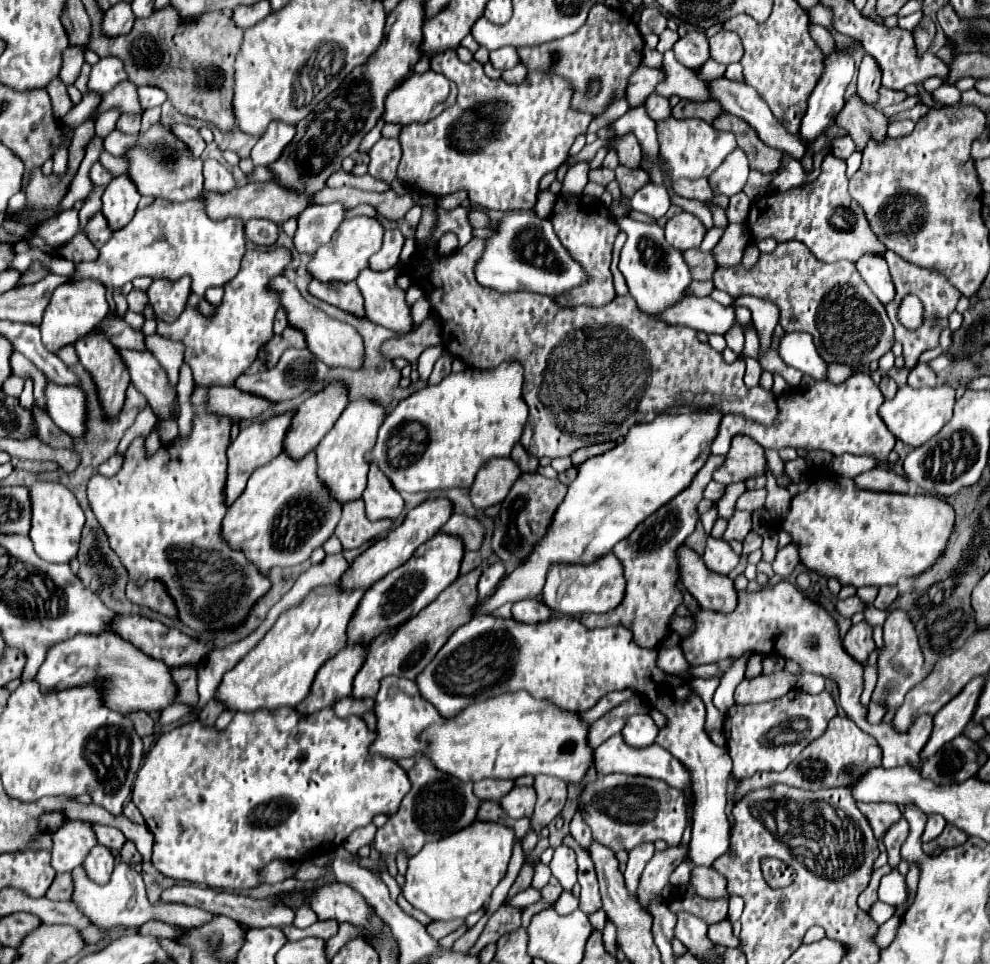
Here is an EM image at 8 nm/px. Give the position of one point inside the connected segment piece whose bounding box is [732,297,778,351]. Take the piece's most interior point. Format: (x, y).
(764, 314)

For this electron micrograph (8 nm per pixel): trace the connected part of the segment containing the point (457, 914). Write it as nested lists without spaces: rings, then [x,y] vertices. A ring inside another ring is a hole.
[[[476,819],[446,839],[426,843],[408,861],[406,883],[402,887],[406,901],[430,919],[452,921],[468,917],[490,901],[492,891],[504,879],[514,841],[516,835],[510,827]]]

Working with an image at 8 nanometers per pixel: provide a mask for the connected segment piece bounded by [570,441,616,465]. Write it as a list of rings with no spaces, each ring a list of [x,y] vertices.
[[[608,441],[608,443],[598,443],[598,445],[590,445],[590,447],[584,447],[584,449],[574,451],[570,459],[572,459],[572,463],[574,463],[574,465],[582,465],[582,461],[586,461],[586,459],[590,459],[590,457],[600,455],[600,453],[604,453],[604,451],[612,449],[614,445],[616,445],[614,441]]]

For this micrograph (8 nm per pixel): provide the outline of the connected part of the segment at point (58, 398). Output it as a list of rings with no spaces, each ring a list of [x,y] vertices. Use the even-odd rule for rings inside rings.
[[[48,381],[44,389],[46,397],[46,411],[52,421],[72,437],[80,437],[86,427],[86,405],[84,405],[84,391],[76,385],[56,385]]]

